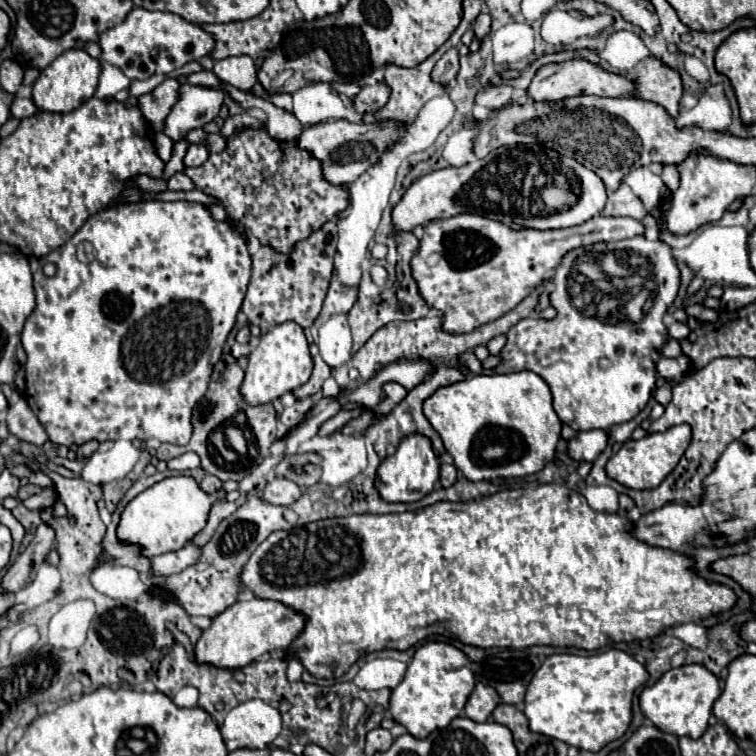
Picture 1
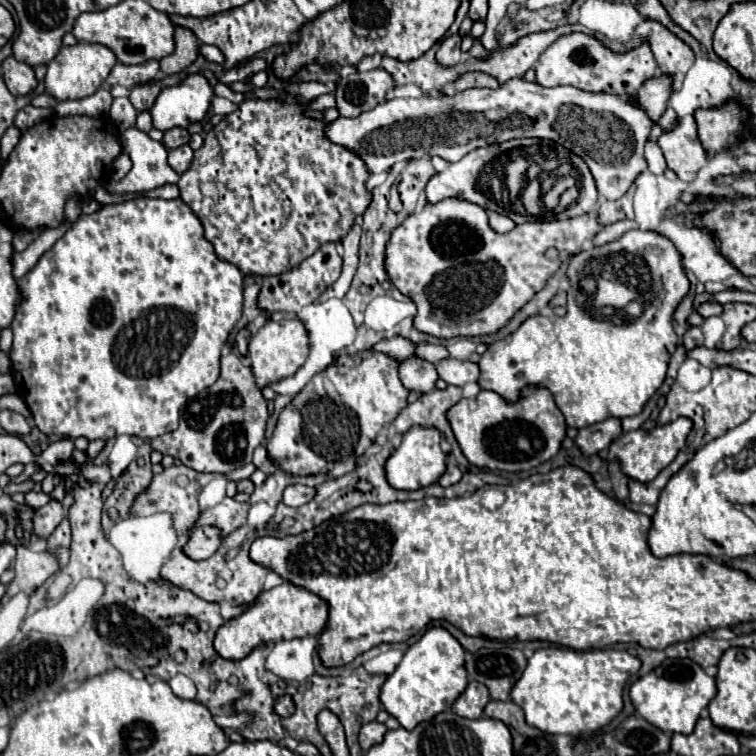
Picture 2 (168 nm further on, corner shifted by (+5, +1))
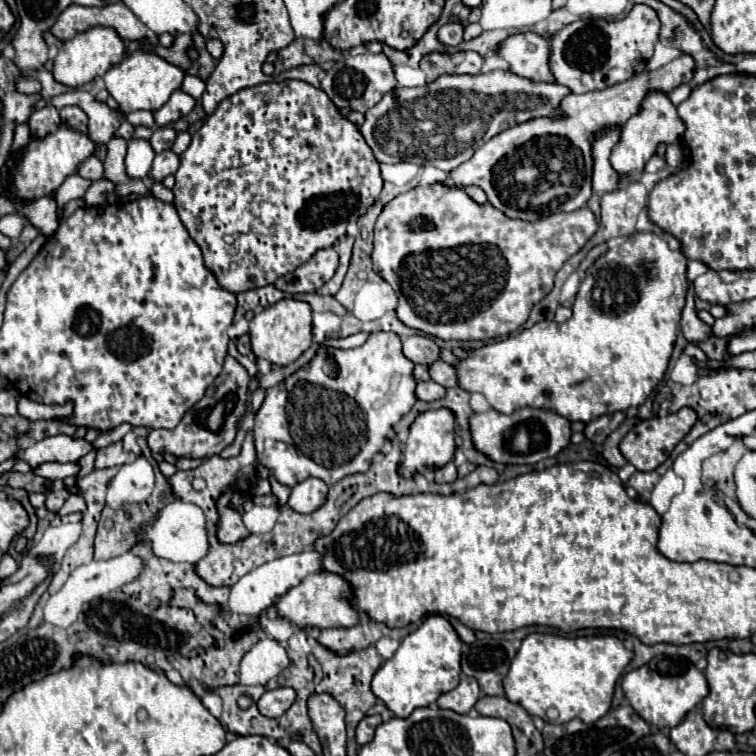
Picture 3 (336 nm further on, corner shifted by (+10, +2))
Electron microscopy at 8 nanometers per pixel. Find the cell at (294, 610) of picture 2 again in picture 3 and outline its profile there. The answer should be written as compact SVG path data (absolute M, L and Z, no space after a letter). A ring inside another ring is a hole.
M321 571L317 575L305 577L297 587L289 589L281 599L277 599L279 615L289 619L297 627L353 627L359 623L359 611L351 603L349 583L341 579L341 575L333 575L331 571Z

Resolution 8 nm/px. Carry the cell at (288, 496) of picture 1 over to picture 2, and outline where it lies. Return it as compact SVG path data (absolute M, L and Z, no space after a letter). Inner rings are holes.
M292 484L292 486L284 488L282 502L286 506L302 506L308 500L312 500L312 496L314 496L314 488L308 488L308 486L302 486L302 484Z

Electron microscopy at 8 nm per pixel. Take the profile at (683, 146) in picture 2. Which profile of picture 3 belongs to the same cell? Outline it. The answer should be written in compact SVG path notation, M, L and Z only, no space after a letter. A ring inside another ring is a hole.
M649 91L645 99L641 101L641 111L633 115L625 125L621 125L619 141L615 143L611 151L611 167L617 171L621 183L633 183L641 179L645 163L651 159L659 143L679 143L685 133L685 125L681 117L677 115L675 105L669 101L669 95L663 91Z

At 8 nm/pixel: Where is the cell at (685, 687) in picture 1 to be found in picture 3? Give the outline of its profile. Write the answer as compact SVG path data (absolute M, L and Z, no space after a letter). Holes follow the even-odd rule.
M657 655L649 663L645 663L639 669L629 671L623 681L621 681L623 693L631 707L653 727L665 729L665 727L675 727L683 721L683 717L695 709L697 703L707 697L709 687L705 675L685 657L667 657L667 655Z

